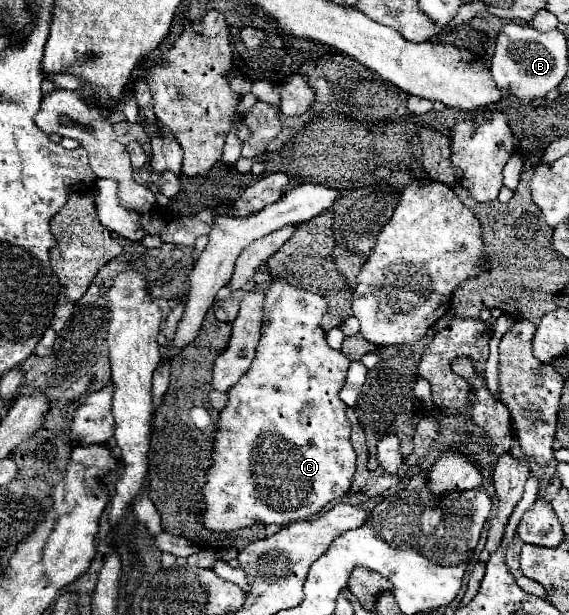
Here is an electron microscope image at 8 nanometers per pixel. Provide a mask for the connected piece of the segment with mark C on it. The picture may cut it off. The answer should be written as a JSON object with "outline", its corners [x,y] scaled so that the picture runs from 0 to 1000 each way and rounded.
{"outline":[[[478,450],[475,467],[467,473],[467,528],[460,532],[460,548],[453,558],[453,574],[446,584],[446,593],[439,597],[439,603],[401,636],[404,652],[397,659],[394,668],[387,668],[387,691],[380,701],[380,720],[376,720],[376,756],[366,763],[366,785],[359,792],[359,808],[366,818],[366,841],[359,841],[359,854],[380,863],[415,863],[415,860],[429,860],[450,850],[464,850],[464,854],[510,854],[517,847],[527,844],[541,844],[548,837],[555,837],[573,818],[587,815],[587,811],[601,811],[612,795],[615,785],[622,779],[622,759],[626,759],[626,737],[615,724],[615,685],[608,678],[608,659],[601,655],[601,649],[594,646],[598,633],[601,633],[601,620],[608,616],[608,593],[615,593],[612,580],[601,571],[587,571],[576,564],[573,558],[573,541],[562,532],[562,522],[573,509],[573,486],[566,480],[552,480],[545,473],[531,473],[513,467],[506,457]]]}

